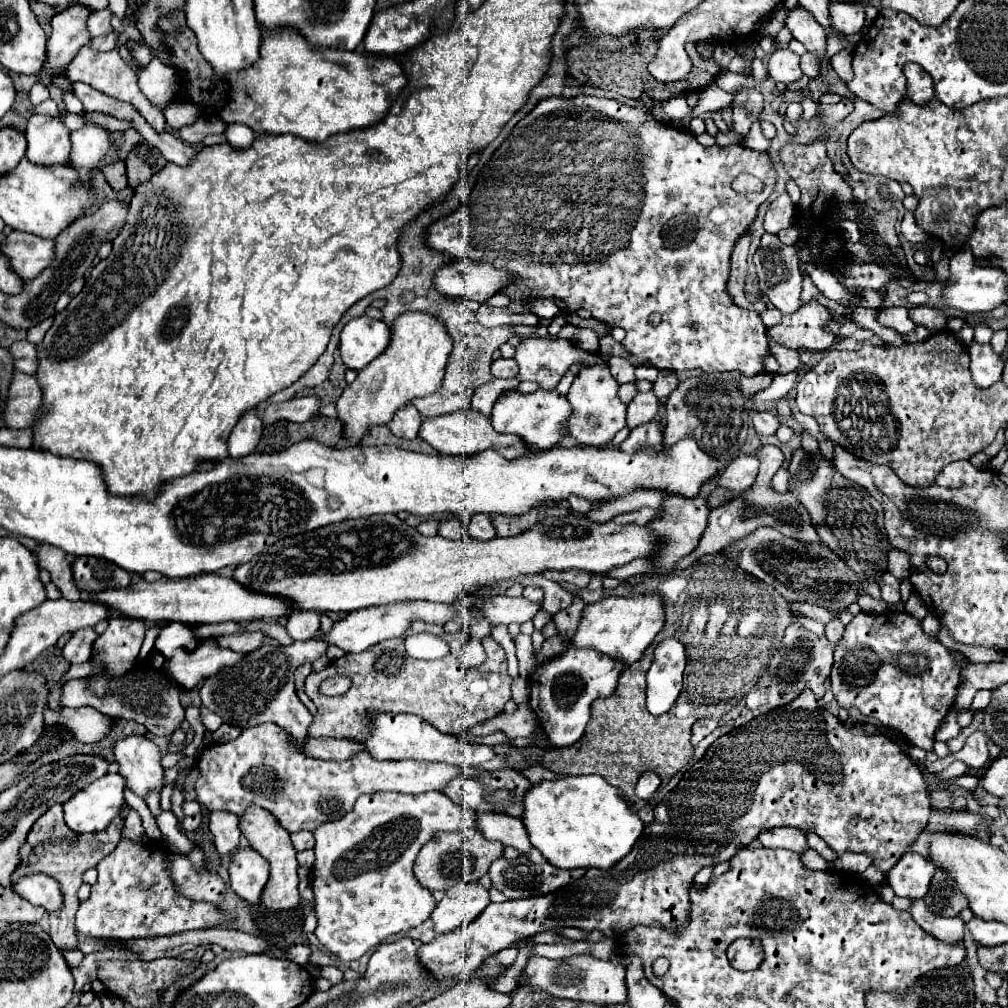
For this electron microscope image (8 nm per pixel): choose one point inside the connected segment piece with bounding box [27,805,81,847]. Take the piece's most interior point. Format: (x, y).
(52, 826)

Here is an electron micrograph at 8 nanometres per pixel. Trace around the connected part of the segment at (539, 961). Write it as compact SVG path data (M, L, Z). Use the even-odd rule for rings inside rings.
M573 955L567 959L547 959L547 957L531 957L517 977L519 985L531 985L535 989L549 991L555 999L573 999L587 1001L597 1005L607 1003L627 1003L625 989L625 961L621 957L613 957L609 961L601 961L589 955Z

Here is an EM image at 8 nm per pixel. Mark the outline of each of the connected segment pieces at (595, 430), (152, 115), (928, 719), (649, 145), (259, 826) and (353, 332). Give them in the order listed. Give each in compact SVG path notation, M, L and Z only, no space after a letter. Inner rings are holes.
M593 365L593 369L579 371L579 375L575 377L567 393L567 399L573 407L573 413L569 415L567 425L569 425L569 433L577 439L577 443L601 447L607 441L611 441L619 429L625 427L625 405L621 403L617 389L619 389L619 383L613 379L607 365L605 369L601 369L601 365Z
M85 45L85 47L75 55L75 59L69 63L69 67L67 67L67 77L69 77L69 81L83 81L83 83L87 83L87 85L93 85L95 89L99 89L99 91L103 91L103 93L109 93L111 97L115 97L115 99L119 99L119 101L129 101L129 103L147 119L147 123L149 123L157 133L165 133L167 123L165 123L163 113L161 113L157 107L153 107L153 105L147 101L147 97L141 93L141 89L137 87L137 75L135 75L135 73L127 67L127 63L121 59L117 47L115 47L113 51L109 51L109 53L97 53L97 51L93 51L89 45Z
M885 611L881 615L859 613L847 625L845 635L835 647L835 663L831 669L831 691L839 707L847 711L857 707L865 717L873 717L883 727L897 729L903 733L911 745L933 751L935 731L949 713L957 697L959 685L959 665L949 657L947 647L943 647L937 637L927 635L919 621L909 613Z
M579 95L579 97L547 97L543 101L539 101L533 111L529 111L509 133L509 137L503 141L503 145L493 153L493 157L487 161L487 165L481 169L469 197L463 201L463 205L433 221L427 229L425 229L425 241L429 249L435 249L439 253L445 255L453 255L457 259L467 259L467 261L489 261L489 253L493 253L493 257L501 257L501 269L517 275L519 279L523 279L525 289L513 291L513 285L509 285L507 289L501 289L501 293L505 293L509 297L509 311L533 311L531 301L535 299L551 299L561 311L567 313L575 313L575 311L589 311L595 319L601 319L605 323L609 323L611 327L623 327L627 331L627 337L623 339L623 347L635 355L635 365L653 365L657 369L669 369L675 373L687 371L687 369L703 369L709 375L717 375L717 373L725 373L725 371L739 371L747 377L751 375L759 375L765 373L765 365L763 359L769 357L769 345L767 345L767 331L765 325L759 317L759 313L749 311L749 309L741 309L733 303L731 295L727 293L727 281L729 281L729 257L733 251L733 245L737 241L737 237L741 237L743 231L749 229L749 225L755 221L757 215L757 207L771 195L773 187L775 187L775 179L777 175L773 173L769 159L765 153L753 151L745 145L731 145L729 149L719 149L717 145L713 147L703 147L693 133L689 131L681 131L675 129L673 125L667 125L663 121L657 121L651 113L643 113L639 107L631 107L623 101L617 99L605 99L605 97L589 97L589 95ZM741 173L749 173L755 175L757 179L763 181L763 191L759 193L737 193L731 183L741 175ZM685 213L693 213L697 217L699 229L697 235L693 237L691 243L687 243L683 239L683 235L679 235L677 231L669 229L665 223L675 217L675 215L685 215ZM651 313L661 313L661 323L659 325L651 325L649 323L649 315Z
M251 807L249 813L245 813L241 817L241 831L243 835L249 839L251 847L263 855L269 865L271 865L271 877L269 877L269 885L265 885L265 893L263 893L263 899L261 899L261 905L269 907L269 909L277 909L277 911L283 911L283 909L293 909L299 905L299 891L297 891L297 885L299 885L299 877L297 877L297 857L295 857L295 847L289 839L289 831L283 829L279 825L279 821L275 817L271 817L269 811L261 809L261 807Z
M351 319L341 331L339 353L347 369L363 369L379 357L391 341L391 329L377 319Z

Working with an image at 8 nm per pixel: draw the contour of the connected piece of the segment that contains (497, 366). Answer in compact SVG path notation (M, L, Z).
M497 359L491 363L491 373L493 377L501 377L501 379L509 379L517 375L517 363L513 359Z

